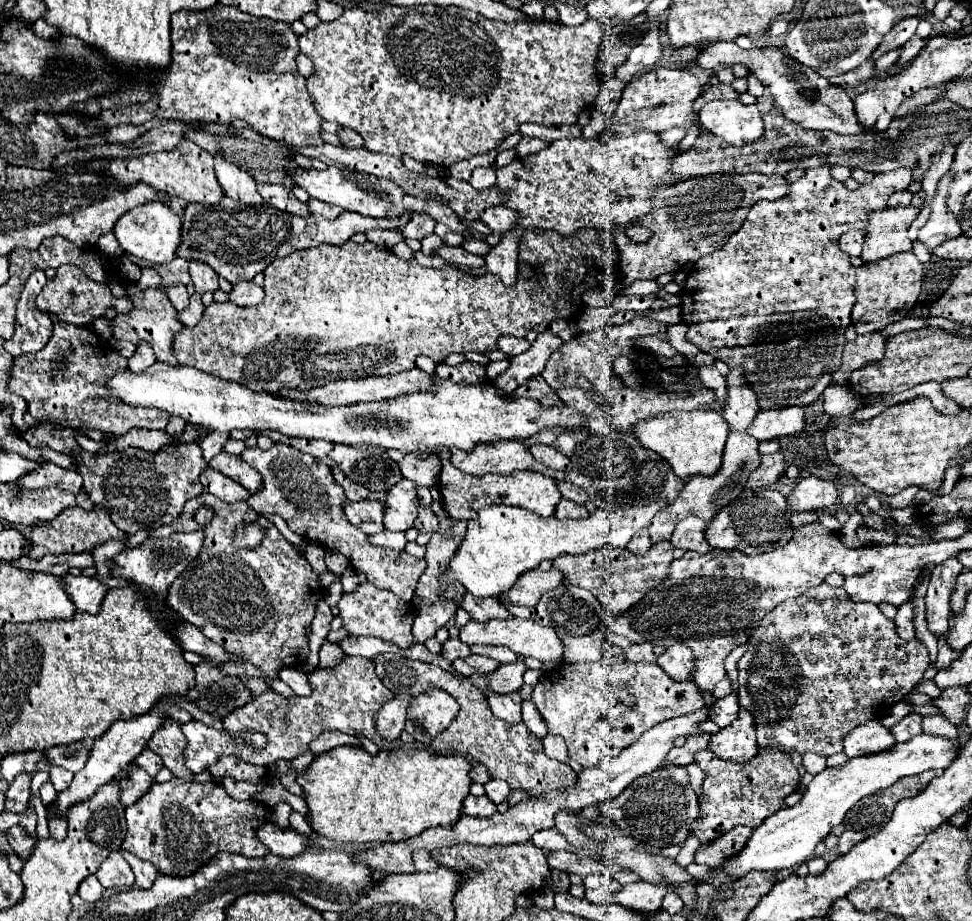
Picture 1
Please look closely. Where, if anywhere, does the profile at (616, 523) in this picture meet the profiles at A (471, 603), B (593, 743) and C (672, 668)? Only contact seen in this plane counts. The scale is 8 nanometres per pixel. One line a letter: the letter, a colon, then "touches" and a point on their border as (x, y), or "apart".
A: touches (480, 597)
B: apart
C: apart

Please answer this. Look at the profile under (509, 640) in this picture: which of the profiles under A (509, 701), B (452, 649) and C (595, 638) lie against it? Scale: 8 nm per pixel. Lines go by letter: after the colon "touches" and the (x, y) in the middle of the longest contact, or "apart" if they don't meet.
A: apart
B: touches (463, 642)
C: touches (544, 625)

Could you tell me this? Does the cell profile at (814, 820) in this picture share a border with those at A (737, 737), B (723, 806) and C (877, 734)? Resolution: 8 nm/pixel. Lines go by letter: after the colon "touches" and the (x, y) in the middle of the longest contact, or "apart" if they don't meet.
A: apart
B: touches (770, 816)
C: touches (874, 752)

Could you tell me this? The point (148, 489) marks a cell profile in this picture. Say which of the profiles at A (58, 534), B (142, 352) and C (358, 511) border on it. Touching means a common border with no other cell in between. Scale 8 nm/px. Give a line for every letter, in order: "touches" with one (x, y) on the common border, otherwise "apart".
A: touches (111, 519)
B: apart
C: apart

